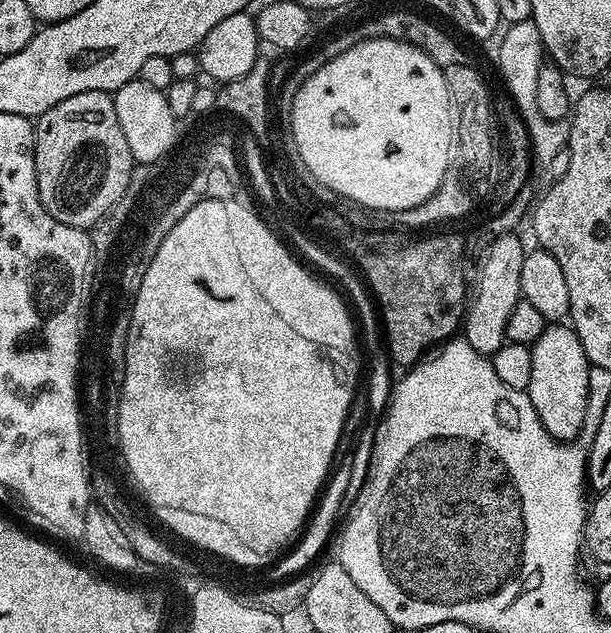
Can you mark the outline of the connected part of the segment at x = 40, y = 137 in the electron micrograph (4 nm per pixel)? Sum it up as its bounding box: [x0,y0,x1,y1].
[34,91,137,230]

